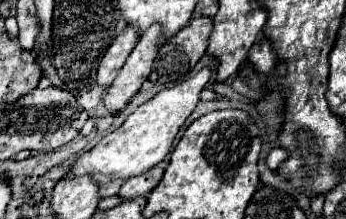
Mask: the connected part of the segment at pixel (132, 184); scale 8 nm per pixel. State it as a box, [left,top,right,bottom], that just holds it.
[117,164,163,200]

